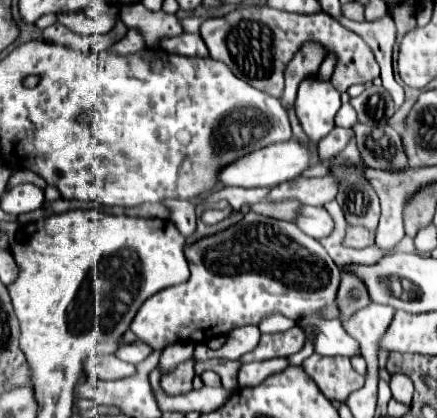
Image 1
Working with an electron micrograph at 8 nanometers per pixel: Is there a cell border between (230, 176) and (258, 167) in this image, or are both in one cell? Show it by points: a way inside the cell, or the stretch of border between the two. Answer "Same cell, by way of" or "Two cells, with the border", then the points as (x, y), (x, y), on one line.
Same cell, by way of (244, 172)

